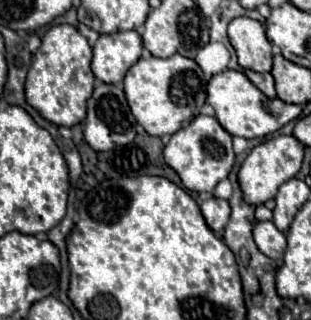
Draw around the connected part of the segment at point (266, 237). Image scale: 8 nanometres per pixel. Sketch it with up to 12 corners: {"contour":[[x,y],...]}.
{"contour":[[272,221],[254,223],[254,243],[270,259],[282,261],[286,235]]}

